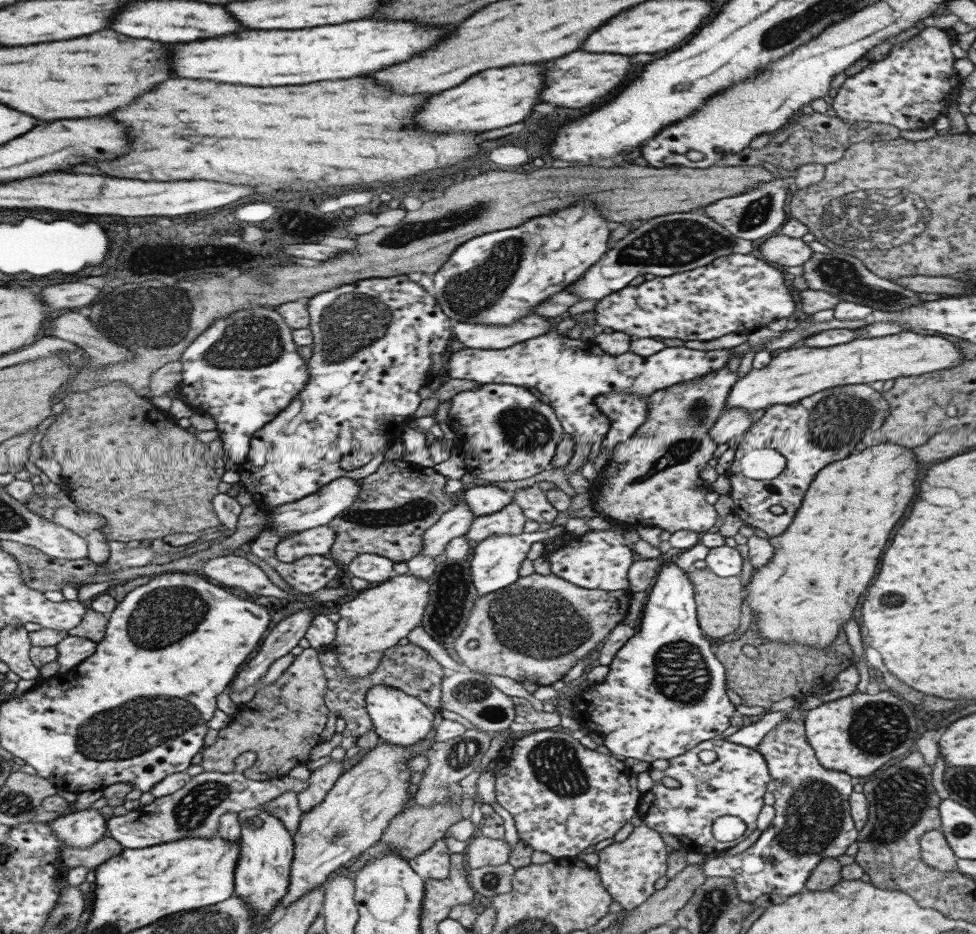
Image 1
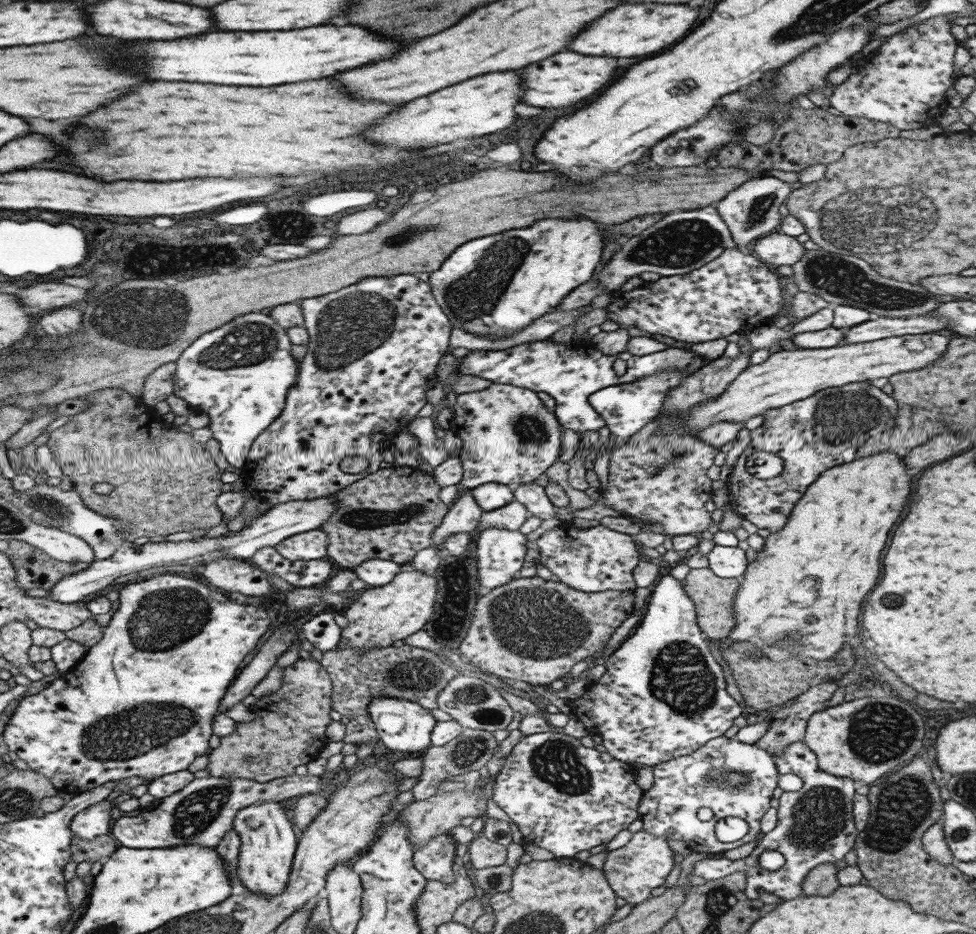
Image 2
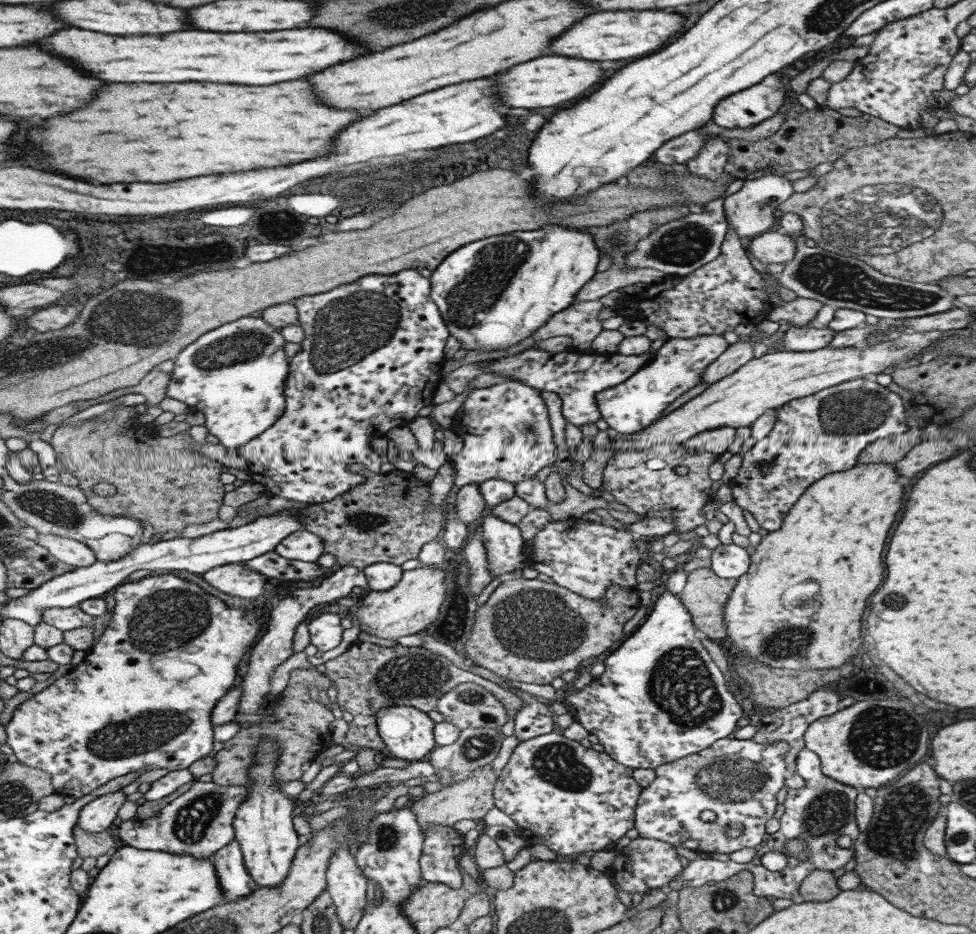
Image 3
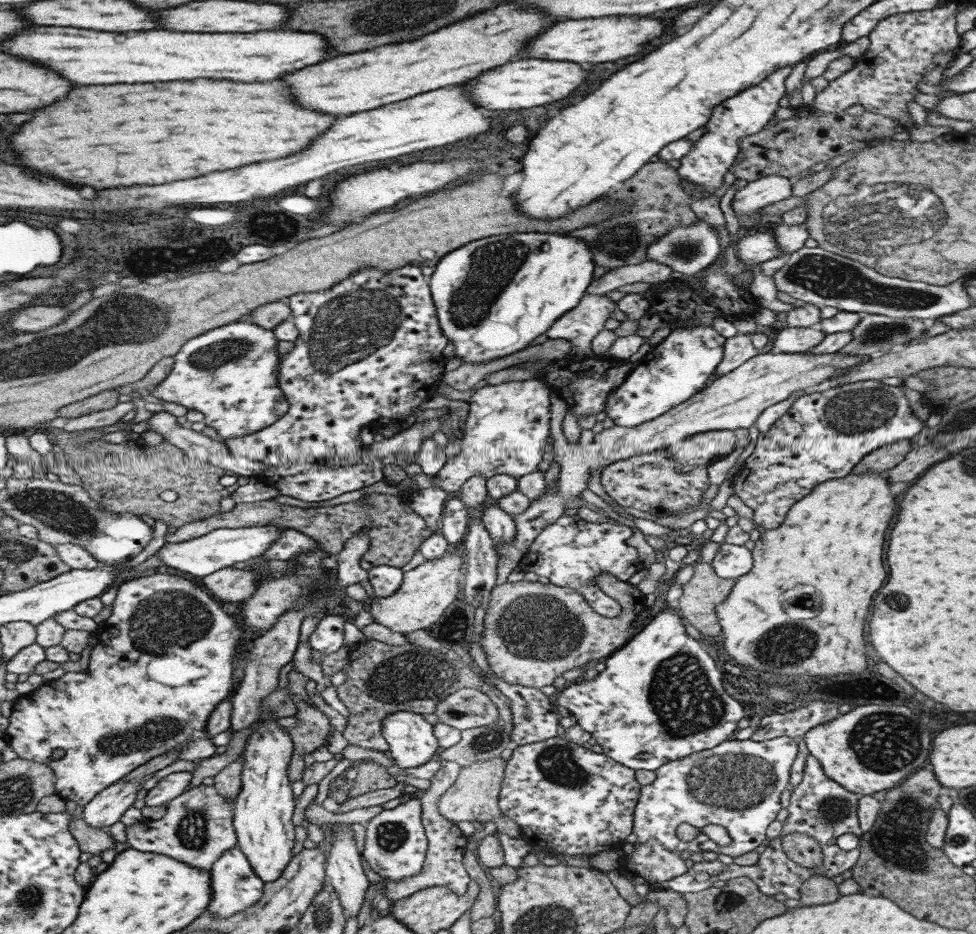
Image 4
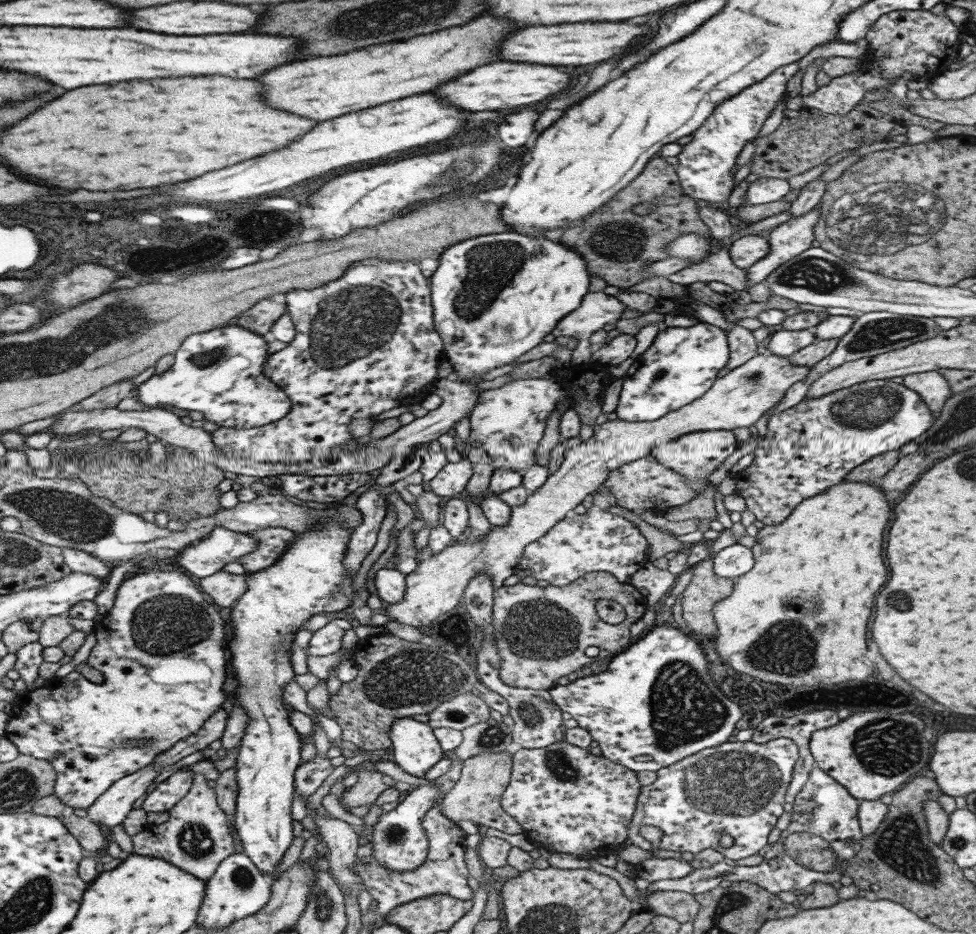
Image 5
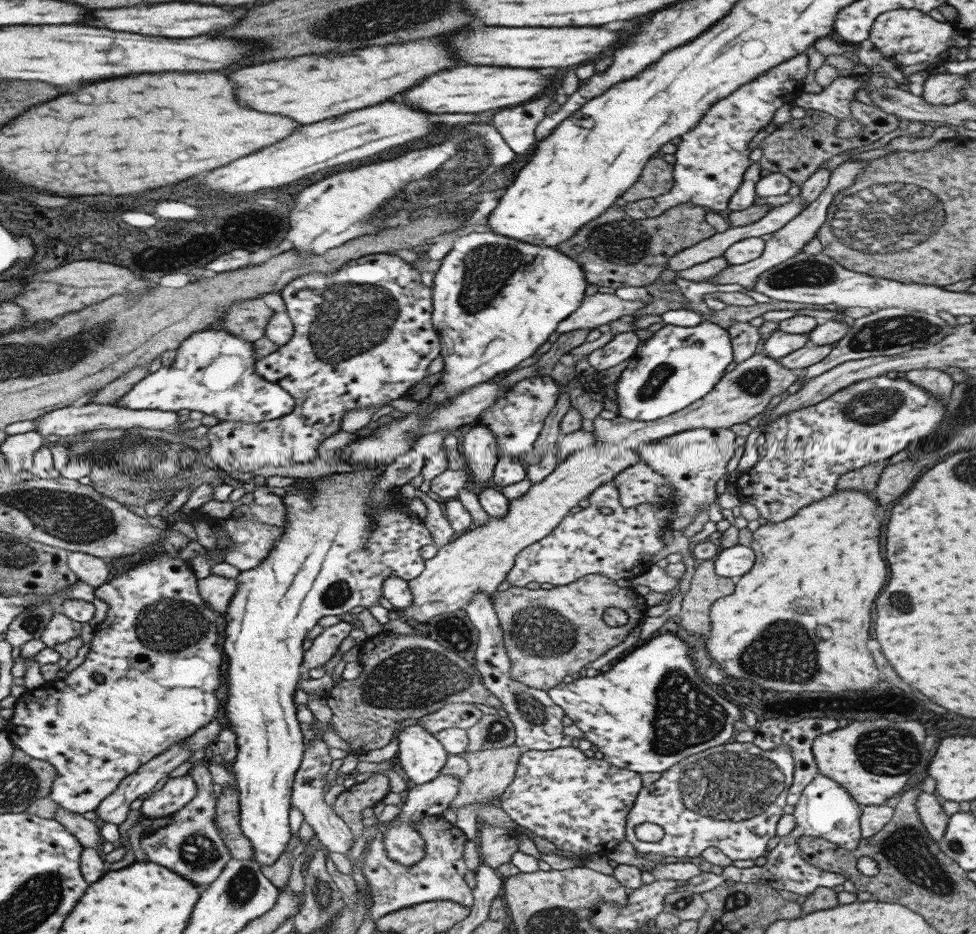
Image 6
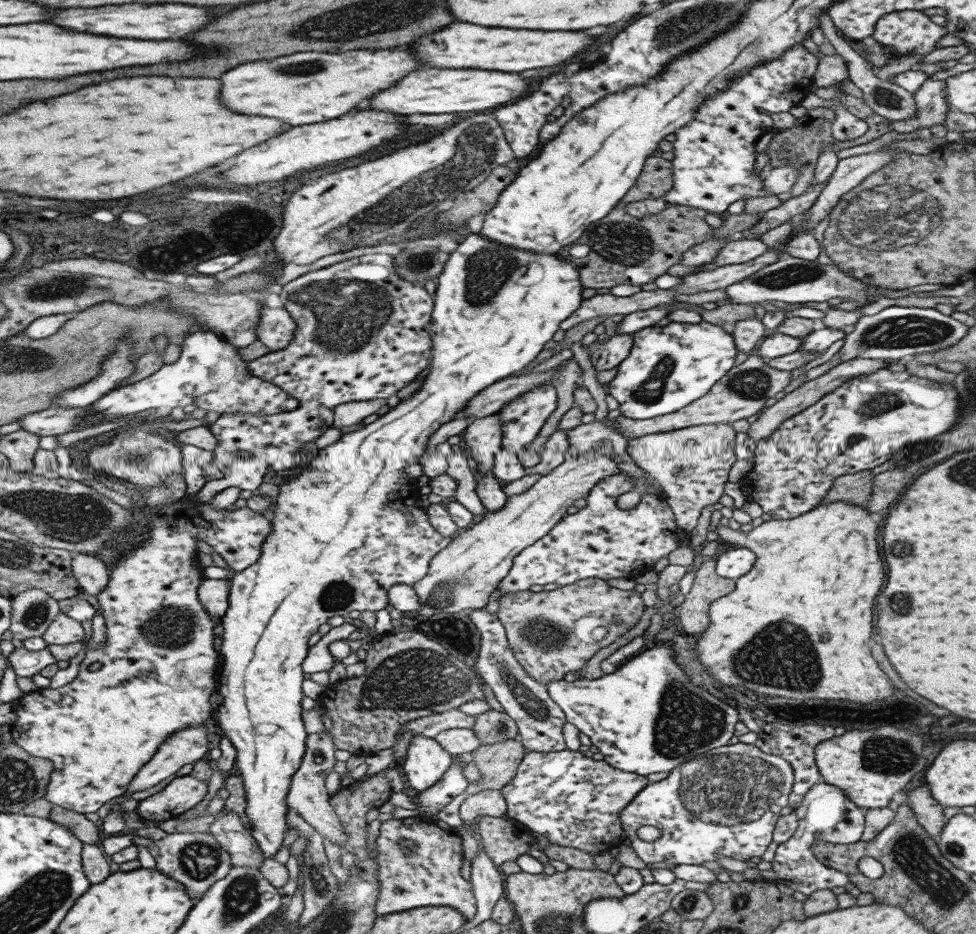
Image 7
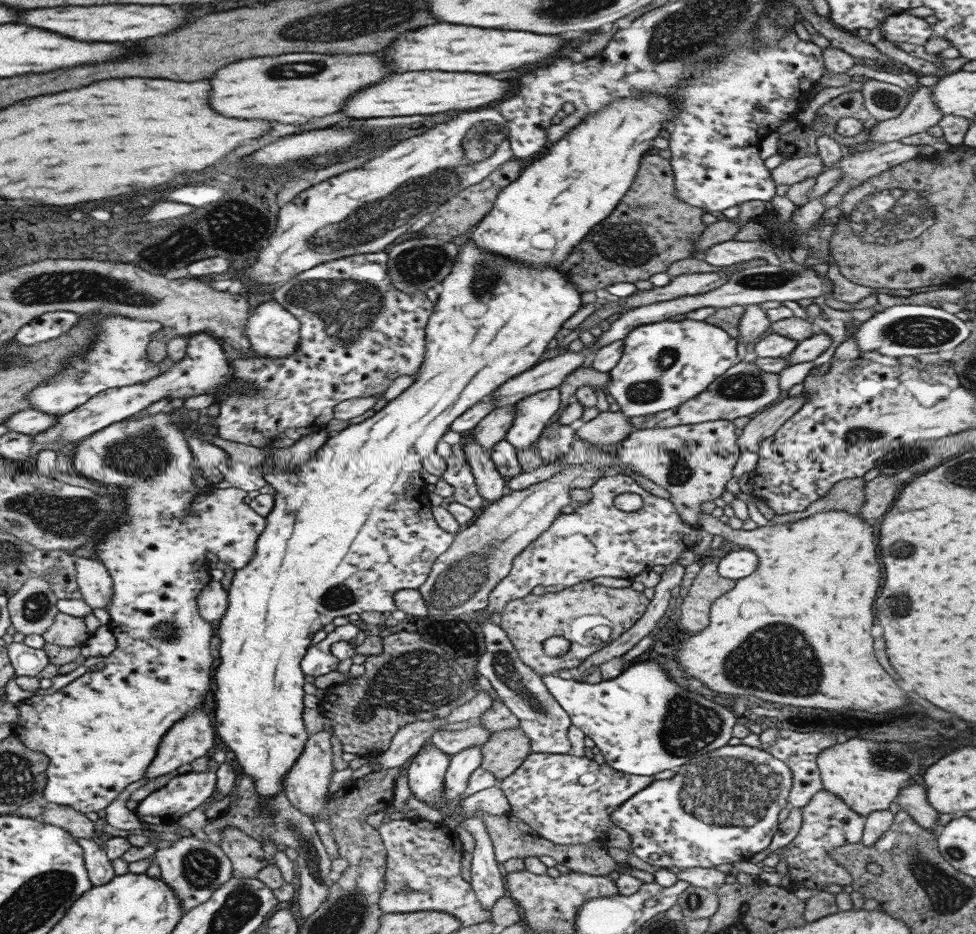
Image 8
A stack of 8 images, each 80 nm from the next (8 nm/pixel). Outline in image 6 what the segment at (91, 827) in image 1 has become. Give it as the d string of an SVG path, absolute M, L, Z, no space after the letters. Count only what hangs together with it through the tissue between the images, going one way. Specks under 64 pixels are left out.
M186 738L176 742L173 746L166 748L163 752L155 755L151 760L142 764L135 772L127 775L121 782L115 787L115 790L103 797L103 800L99 801L99 804L95 807L94 813L96 818L102 820L103 823L111 823L113 825L120 825L125 820L127 812L129 812L129 804L133 800L137 800L141 794L149 792L157 780L161 780L163 776L167 776L171 770L176 766L183 763L185 759L191 756L192 752L195 750L189 750L184 746Z

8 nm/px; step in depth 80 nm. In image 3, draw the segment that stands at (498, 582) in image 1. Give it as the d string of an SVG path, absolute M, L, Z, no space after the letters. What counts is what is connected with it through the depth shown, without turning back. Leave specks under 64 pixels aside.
M489 513L481 522L480 532L489 577L509 577L515 568L522 568L524 556L522 536L515 524L509 524Z

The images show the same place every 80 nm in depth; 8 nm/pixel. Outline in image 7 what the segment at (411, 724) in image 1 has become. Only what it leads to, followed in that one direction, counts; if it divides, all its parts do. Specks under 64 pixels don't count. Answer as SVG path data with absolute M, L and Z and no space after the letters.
M413 735L406 746L405 756L397 766L407 791L425 791L437 783L452 758L435 739Z

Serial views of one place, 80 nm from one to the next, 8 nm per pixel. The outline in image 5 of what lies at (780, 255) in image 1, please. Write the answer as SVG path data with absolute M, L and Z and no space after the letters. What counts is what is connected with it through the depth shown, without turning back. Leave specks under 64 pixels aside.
M747 235L734 240L728 248L729 258L737 268L749 268L770 251L768 240L761 235Z

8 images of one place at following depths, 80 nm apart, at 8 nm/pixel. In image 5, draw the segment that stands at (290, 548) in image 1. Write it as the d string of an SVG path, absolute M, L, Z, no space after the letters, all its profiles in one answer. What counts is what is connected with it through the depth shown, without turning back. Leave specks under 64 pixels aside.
M258 528L245 532L256 538L257 547L251 553L237 559L238 564L246 573L255 573L261 568L267 568L283 555L287 545L296 539L296 534L286 528Z

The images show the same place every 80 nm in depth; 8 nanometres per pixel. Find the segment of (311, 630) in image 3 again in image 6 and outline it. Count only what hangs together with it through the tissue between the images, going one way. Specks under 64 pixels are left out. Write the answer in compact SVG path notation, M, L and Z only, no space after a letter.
M341 621L329 628L324 628L323 632L311 641L311 646L303 651L300 670L308 671L327 662L337 652L339 643L352 628L352 624Z

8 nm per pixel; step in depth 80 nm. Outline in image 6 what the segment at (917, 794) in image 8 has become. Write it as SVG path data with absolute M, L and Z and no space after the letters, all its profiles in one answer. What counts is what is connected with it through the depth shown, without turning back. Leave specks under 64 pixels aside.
M922 792L915 801L919 822L934 841L942 838L947 827L948 815L943 813L935 794Z

